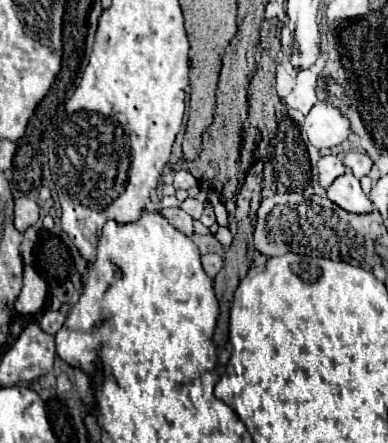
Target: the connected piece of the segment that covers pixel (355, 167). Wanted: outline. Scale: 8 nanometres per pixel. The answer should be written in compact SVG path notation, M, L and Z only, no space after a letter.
M350 152L344 156L344 165L347 170L352 171L358 178L362 178L364 174L370 172L372 168L372 158L366 152Z

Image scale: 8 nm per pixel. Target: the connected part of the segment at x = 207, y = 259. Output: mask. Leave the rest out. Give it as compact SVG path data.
M204 254L204 256L202 256L202 266L204 266L204 272L206 272L210 278L214 278L214 276L222 270L224 262L222 262L222 258L220 258L218 254Z

